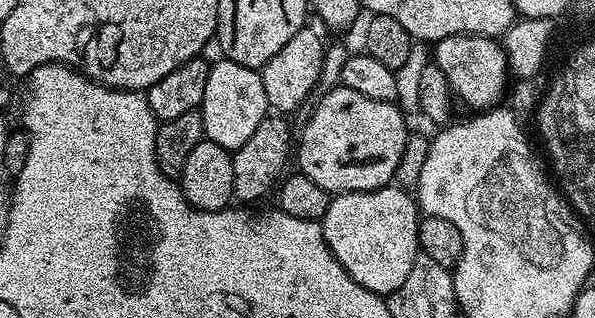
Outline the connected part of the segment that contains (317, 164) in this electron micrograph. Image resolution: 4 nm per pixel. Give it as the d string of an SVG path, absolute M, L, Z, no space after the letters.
M334 87L320 95L321 102L314 107L295 145L296 168L315 179L330 195L382 189L390 184L410 144L400 104L367 99L367 95L344 87Z

